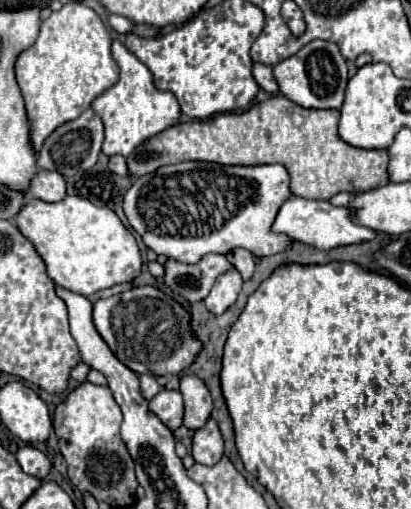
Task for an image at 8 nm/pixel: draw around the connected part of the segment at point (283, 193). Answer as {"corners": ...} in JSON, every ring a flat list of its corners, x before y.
{"corners":[[179,162,135,178,123,198,123,210,131,228,155,254,195,264,195,260,205,254,227,254,237,246,247,248,255,256,269,256,285,250,291,244,291,238,271,232,271,220,275,220,275,212,287,196,291,196,289,174,281,164,223,166,215,162]]}

